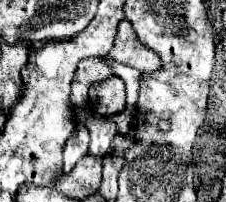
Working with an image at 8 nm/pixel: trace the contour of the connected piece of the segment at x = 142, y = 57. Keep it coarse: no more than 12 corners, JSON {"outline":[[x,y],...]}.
{"outline":[[126,19],[118,25],[110,59],[136,67],[158,71],[158,53],[138,43]]}

